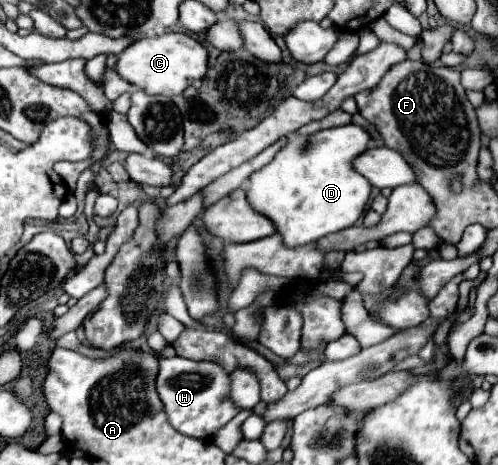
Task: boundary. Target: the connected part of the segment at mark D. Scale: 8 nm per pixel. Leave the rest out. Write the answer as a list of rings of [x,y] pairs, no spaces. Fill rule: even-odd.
[[[356,124],[320,130],[310,136],[302,136],[302,134],[294,136],[288,142],[288,146],[284,146],[274,156],[274,160],[270,164],[266,164],[262,170],[258,170],[250,176],[248,186],[246,186],[250,204],[258,212],[266,214],[268,218],[272,218],[276,222],[278,232],[284,238],[284,244],[292,246],[292,248],[316,242],[318,238],[322,238],[326,234],[340,232],[348,226],[354,226],[366,208],[366,202],[372,192],[372,184],[354,170],[352,160],[368,148],[370,140],[372,140],[372,136],[362,126],[356,126]]]

